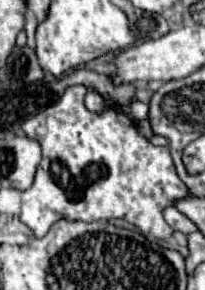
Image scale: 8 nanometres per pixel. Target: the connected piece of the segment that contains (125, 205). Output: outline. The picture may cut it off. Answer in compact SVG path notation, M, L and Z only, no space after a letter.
M68 86L64 96L56 104L48 106L22 124L26 136L42 146L42 162L38 166L34 184L22 192L20 220L36 236L44 236L60 218L84 222L124 218L138 226L142 234L168 240L172 236L172 228L164 222L162 210L188 194L188 188L176 174L170 150L166 146L154 146L150 140L146 140L138 132L136 124L118 108L108 108L102 114L90 112L84 106L84 94L84 86Z

